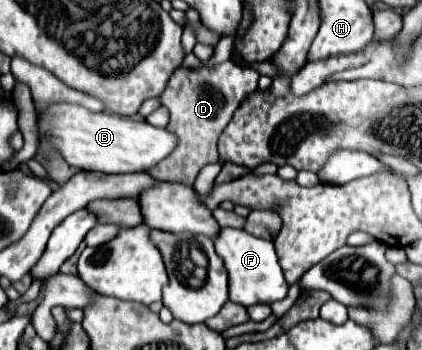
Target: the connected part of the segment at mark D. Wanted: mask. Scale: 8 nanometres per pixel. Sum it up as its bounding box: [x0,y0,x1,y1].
[149,60,259,184]

